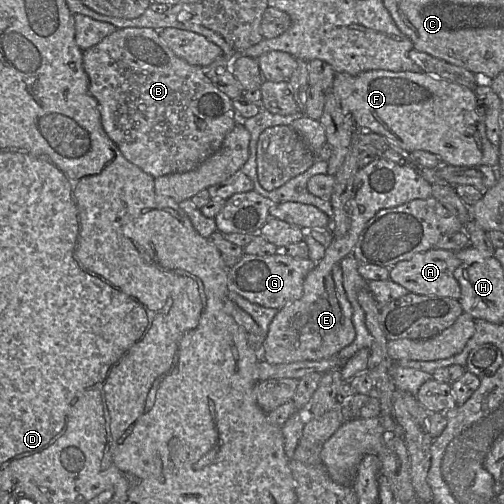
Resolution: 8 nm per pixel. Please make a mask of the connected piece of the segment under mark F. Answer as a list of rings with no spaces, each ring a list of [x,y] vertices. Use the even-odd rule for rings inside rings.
[[[370,70],[357,75],[336,73],[330,91],[340,99],[342,108],[351,113],[357,128],[383,135],[407,152],[425,150],[453,166],[498,167],[499,149],[487,137],[485,108],[469,88],[423,72]]]

